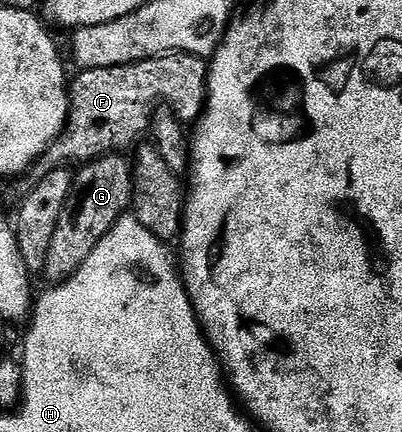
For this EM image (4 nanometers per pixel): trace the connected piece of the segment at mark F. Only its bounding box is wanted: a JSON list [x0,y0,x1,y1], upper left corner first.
[33,55,209,176]

